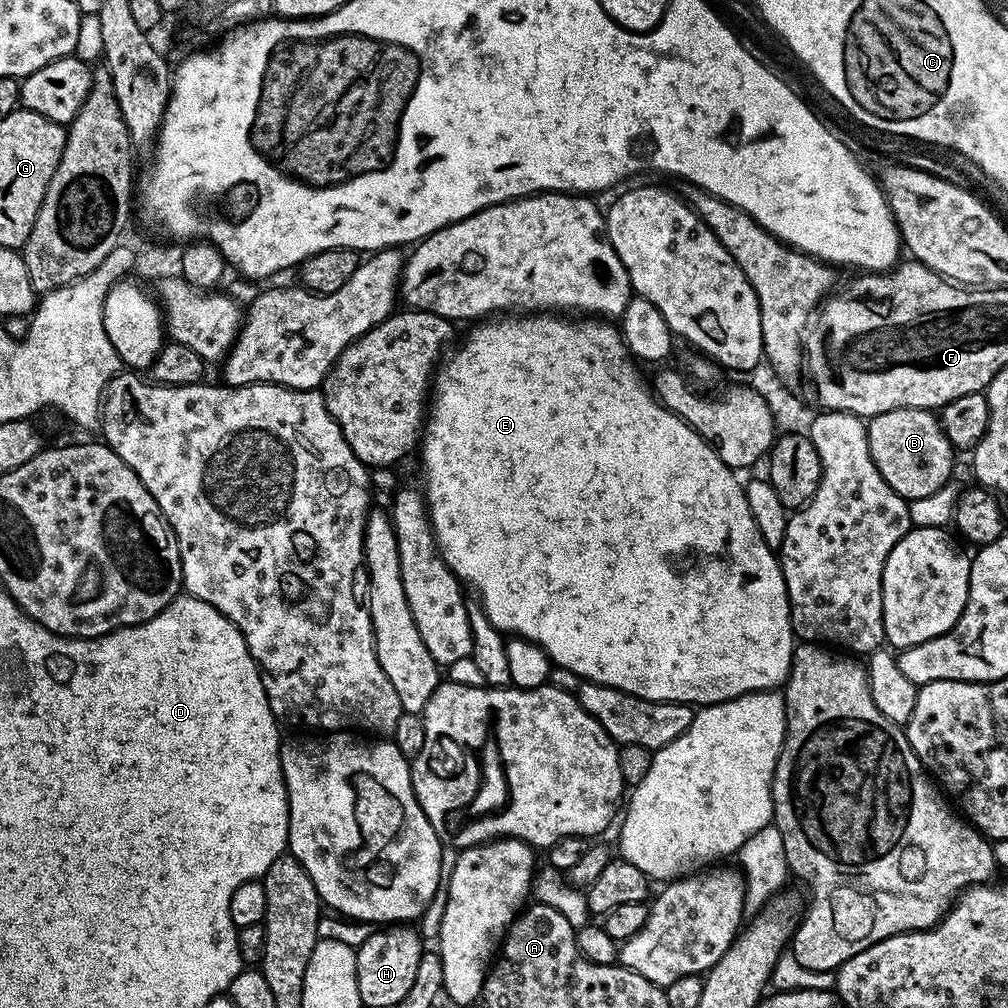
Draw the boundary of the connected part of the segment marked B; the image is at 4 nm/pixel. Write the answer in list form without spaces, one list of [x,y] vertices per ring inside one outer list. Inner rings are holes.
[[[927,408],[886,410],[867,421],[870,454],[886,482],[902,499],[914,501],[934,494],[952,477],[952,443],[942,430],[937,413]]]

